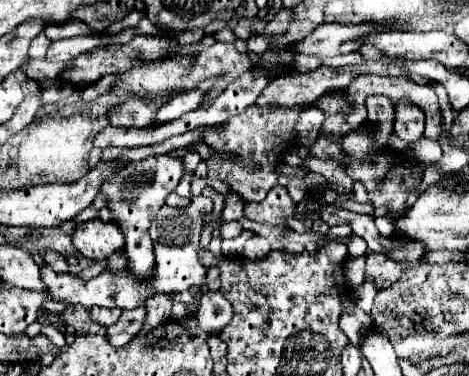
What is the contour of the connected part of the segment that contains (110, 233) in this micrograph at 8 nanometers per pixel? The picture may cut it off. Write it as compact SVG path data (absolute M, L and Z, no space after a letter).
M86 221L76 225L72 243L84 257L94 261L102 261L124 251L124 235L120 227L116 223L104 221Z

